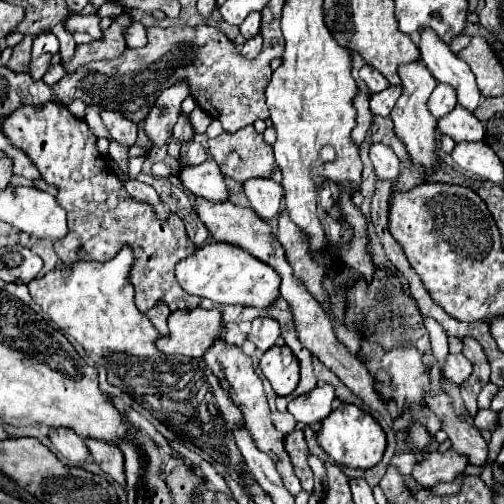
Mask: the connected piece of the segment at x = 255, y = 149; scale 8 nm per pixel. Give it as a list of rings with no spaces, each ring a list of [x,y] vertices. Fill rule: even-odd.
[[[246,125],[242,129],[238,129],[236,133],[220,133],[214,139],[208,139],[208,153],[212,155],[212,159],[218,163],[220,171],[236,181],[246,181],[250,177],[268,177],[274,179],[276,183],[282,181],[282,173],[274,161],[274,153],[272,153],[272,145],[268,145],[264,141],[264,137],[260,133],[256,133],[256,129],[252,125]]]

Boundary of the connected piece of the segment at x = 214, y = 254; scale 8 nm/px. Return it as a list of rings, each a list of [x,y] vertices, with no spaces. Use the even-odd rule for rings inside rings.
[[[206,243],[198,247],[190,257],[176,265],[176,279],[180,287],[196,297],[208,297],[220,305],[244,305],[256,309],[270,309],[280,297],[278,273],[230,243]]]

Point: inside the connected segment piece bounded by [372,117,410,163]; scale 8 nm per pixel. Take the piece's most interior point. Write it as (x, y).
(382, 130)

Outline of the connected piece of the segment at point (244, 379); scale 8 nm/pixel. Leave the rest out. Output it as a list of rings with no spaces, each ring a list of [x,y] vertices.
[[[216,339],[214,345],[206,351],[204,361],[206,361],[206,365],[212,369],[212,373],[218,377],[222,389],[230,395],[232,403],[242,411],[244,425],[246,425],[246,429],[250,431],[250,435],[254,437],[256,447],[272,457],[272,461],[274,461],[274,465],[276,465],[278,473],[282,475],[284,487],[288,489],[288,493],[290,493],[292,497],[296,497],[296,495],[302,491],[302,487],[300,487],[298,477],[296,477],[294,471],[292,471],[290,457],[288,457],[288,453],[284,451],[284,435],[282,435],[282,433],[272,425],[272,421],[270,421],[270,409],[268,409],[268,403],[266,403],[266,395],[264,395],[264,389],[262,389],[262,381],[260,381],[260,377],[254,373],[252,359],[250,359],[248,355],[244,355],[240,347],[228,345],[226,341]]]

